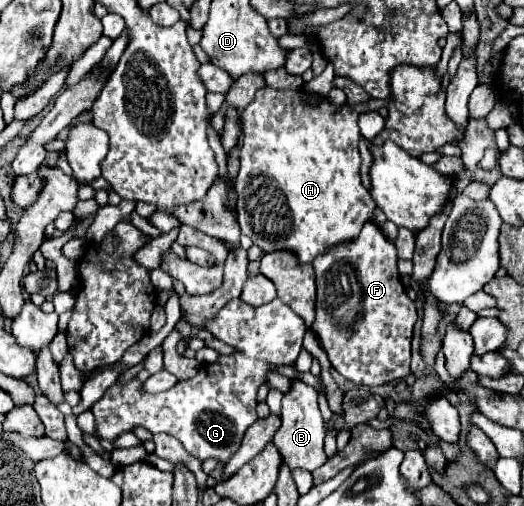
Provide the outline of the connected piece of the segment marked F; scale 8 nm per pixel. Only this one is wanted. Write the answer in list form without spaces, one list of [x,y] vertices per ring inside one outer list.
[[[367,222],[353,244],[341,244],[341,248],[325,252],[325,256],[317,256],[317,260],[313,260],[313,270],[317,282],[317,320],[313,332],[327,352],[331,366],[357,386],[373,388],[405,378],[409,374],[411,336],[417,322],[417,310],[399,280],[395,244],[387,240],[375,224]]]

